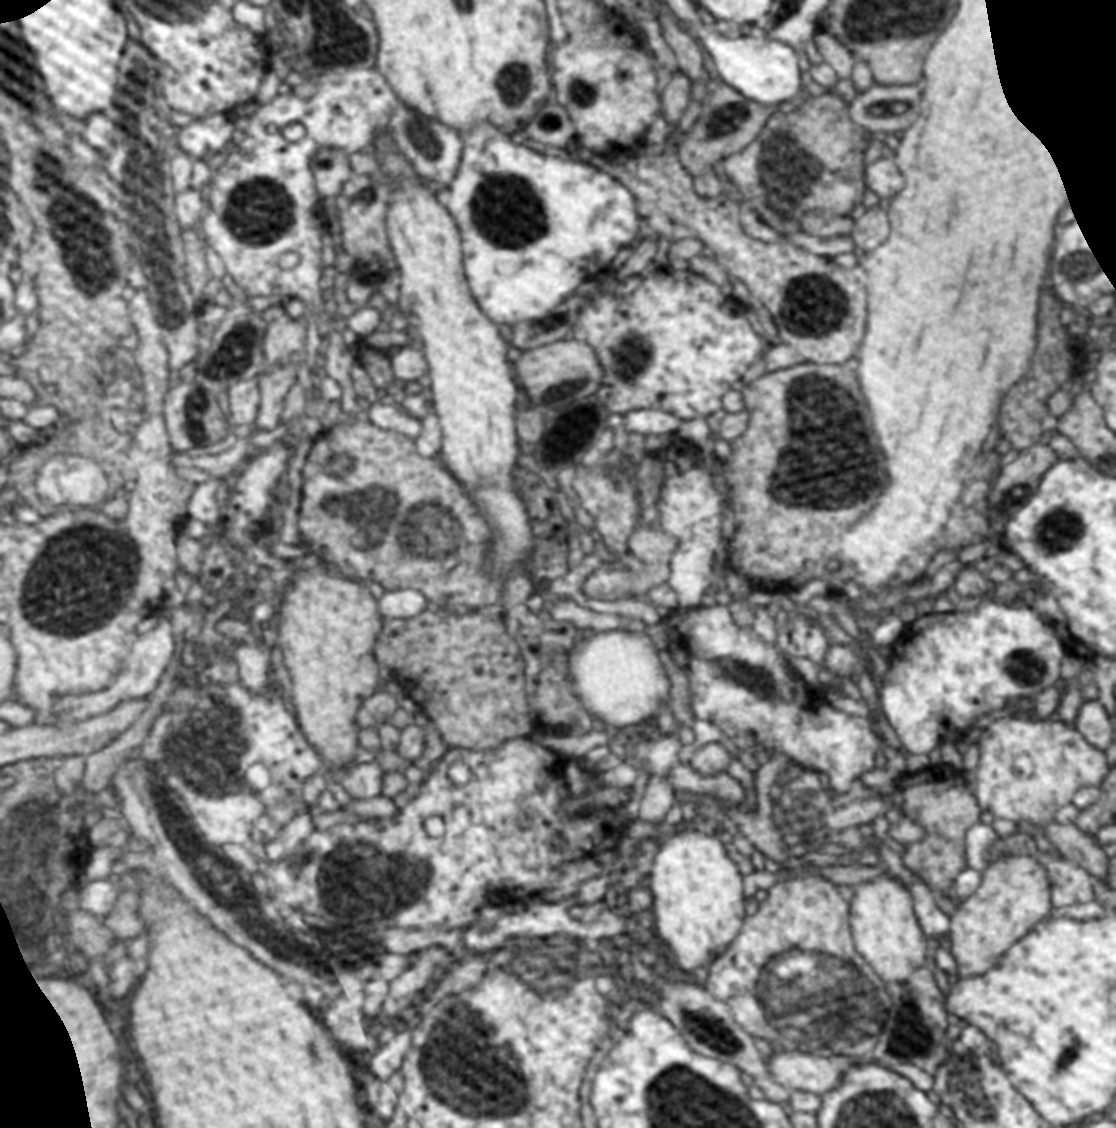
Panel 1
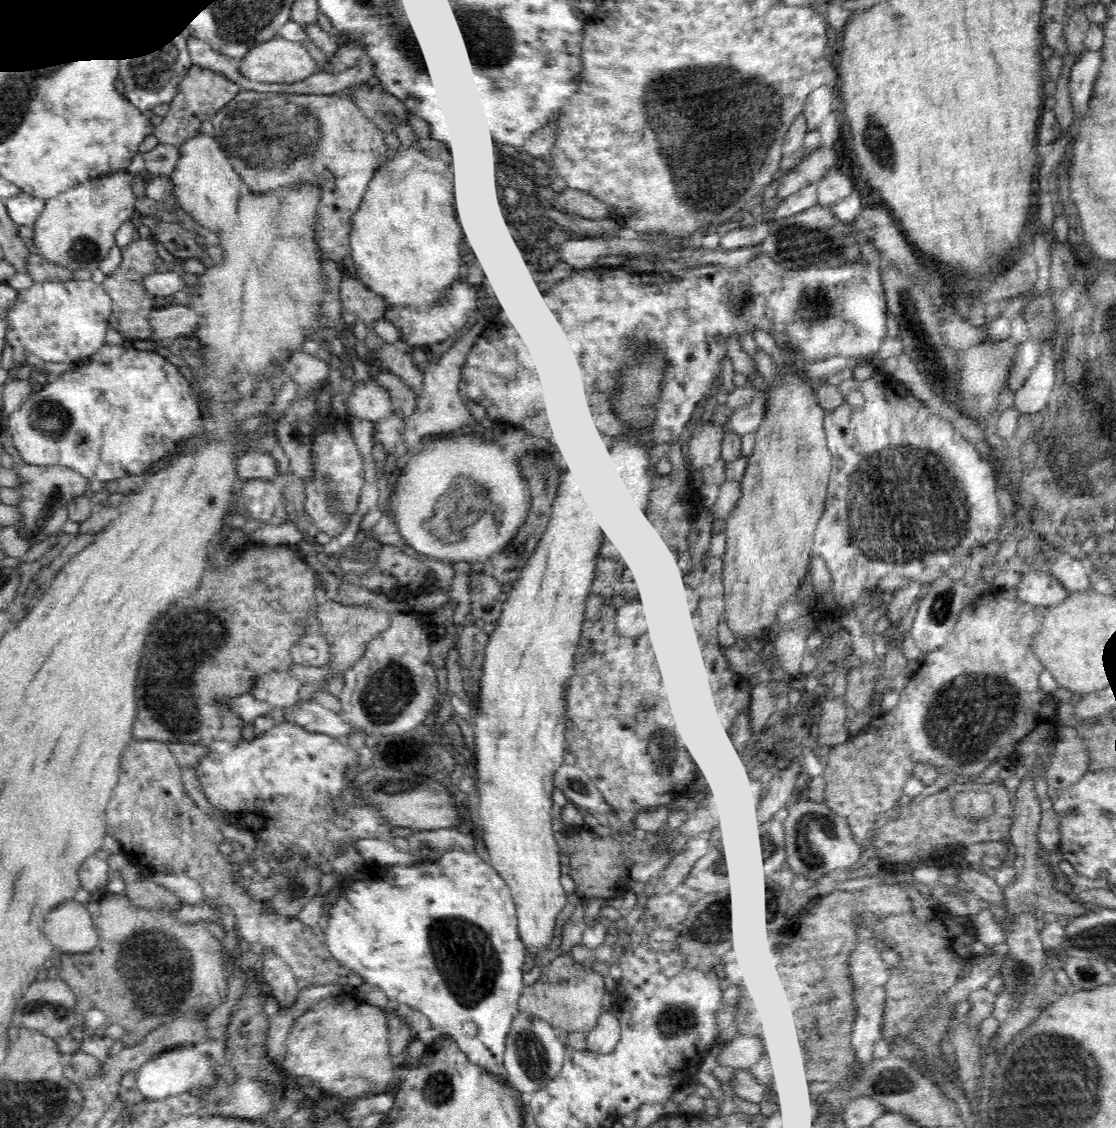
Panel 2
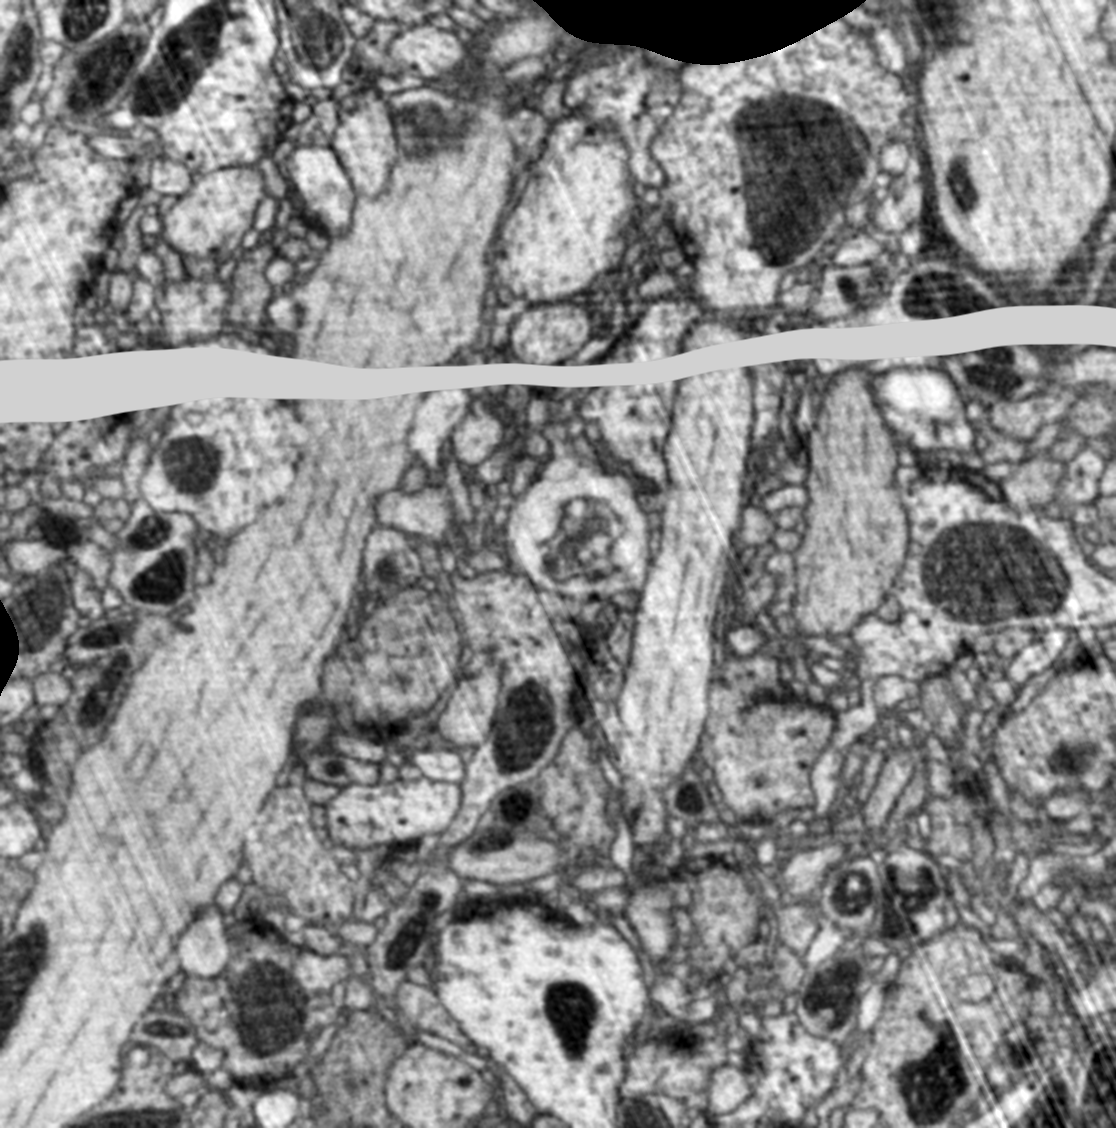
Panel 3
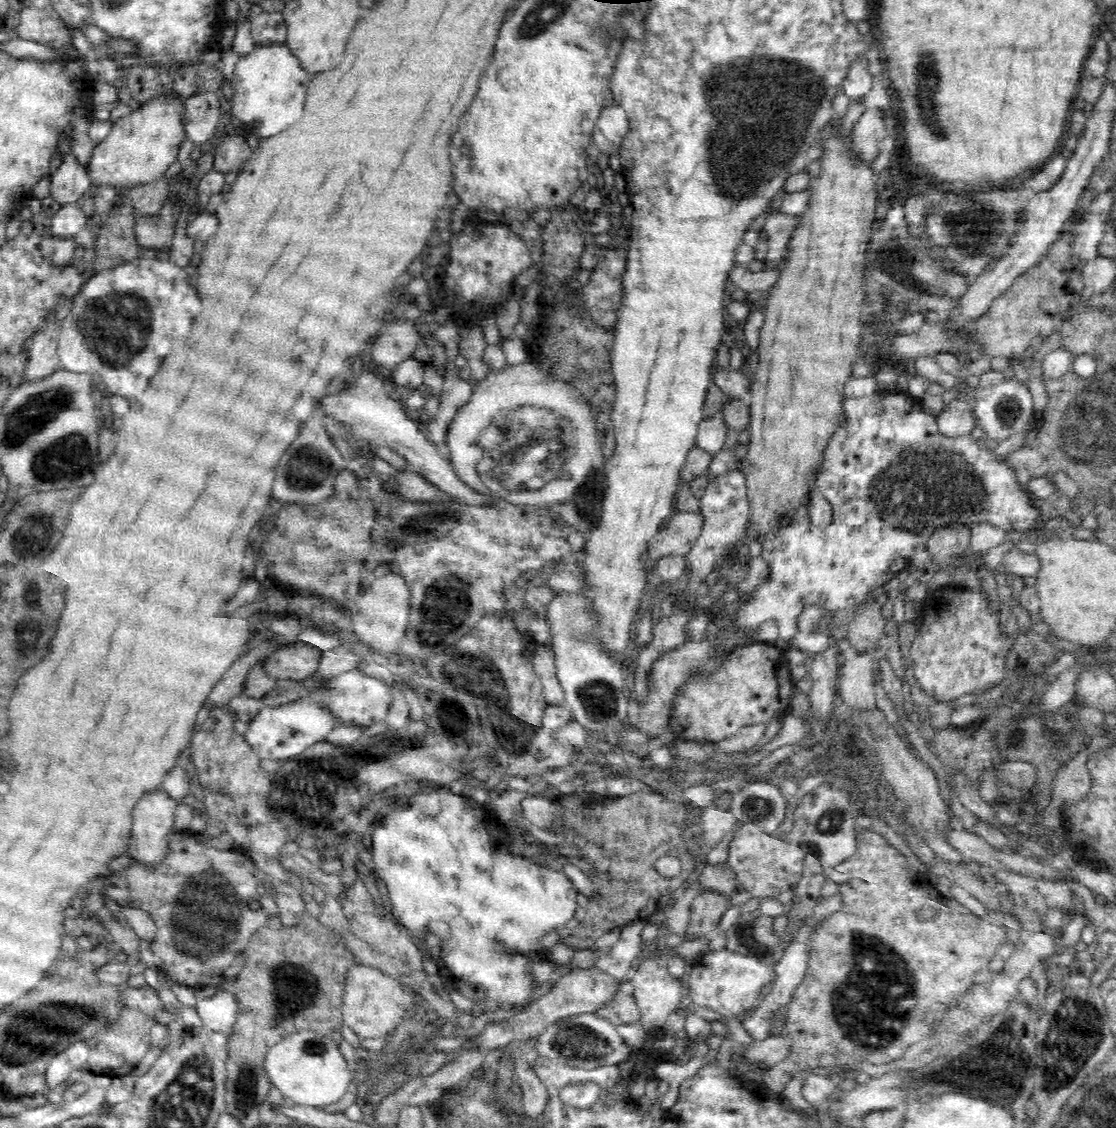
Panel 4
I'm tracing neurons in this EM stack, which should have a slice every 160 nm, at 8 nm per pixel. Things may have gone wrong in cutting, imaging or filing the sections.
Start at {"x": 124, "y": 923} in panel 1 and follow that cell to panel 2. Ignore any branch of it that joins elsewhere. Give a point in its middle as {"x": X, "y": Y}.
{"x": 983, "y": 372}

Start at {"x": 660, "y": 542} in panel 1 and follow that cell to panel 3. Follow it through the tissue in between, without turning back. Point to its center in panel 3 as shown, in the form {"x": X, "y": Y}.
{"x": 468, "y": 719}

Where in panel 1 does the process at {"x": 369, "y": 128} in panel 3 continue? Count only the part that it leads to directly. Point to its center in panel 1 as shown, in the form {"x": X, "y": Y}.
{"x": 885, "y": 932}

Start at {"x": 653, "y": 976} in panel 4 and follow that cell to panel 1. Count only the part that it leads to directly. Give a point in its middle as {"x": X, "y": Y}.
{"x": 330, "y": 169}

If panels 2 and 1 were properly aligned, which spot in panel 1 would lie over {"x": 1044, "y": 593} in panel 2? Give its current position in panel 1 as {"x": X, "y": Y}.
{"x": 40, "y": 707}

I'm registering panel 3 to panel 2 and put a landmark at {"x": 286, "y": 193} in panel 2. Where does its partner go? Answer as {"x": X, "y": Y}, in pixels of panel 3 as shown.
{"x": 445, "y": 190}

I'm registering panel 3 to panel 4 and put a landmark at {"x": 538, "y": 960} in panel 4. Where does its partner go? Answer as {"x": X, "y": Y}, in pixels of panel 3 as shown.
{"x": 599, "y": 1047}

